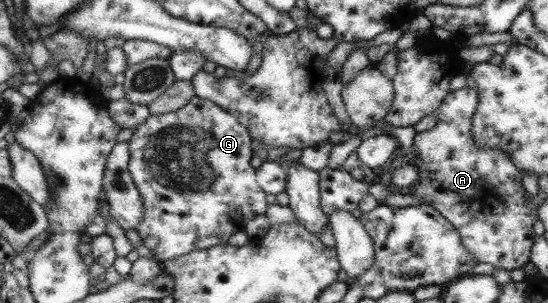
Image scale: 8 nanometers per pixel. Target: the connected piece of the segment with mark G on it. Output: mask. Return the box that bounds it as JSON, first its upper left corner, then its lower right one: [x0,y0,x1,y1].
[128,95,268,263]

